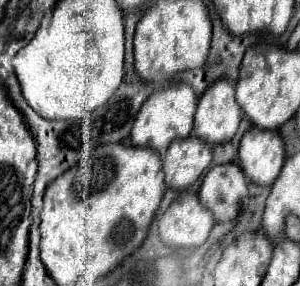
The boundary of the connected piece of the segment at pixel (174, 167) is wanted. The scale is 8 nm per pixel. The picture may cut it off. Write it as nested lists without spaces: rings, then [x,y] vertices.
[[[190,135],[188,139],[176,139],[170,143],[164,155],[164,175],[170,189],[182,191],[198,181],[204,169],[212,161],[212,145],[198,141]]]

